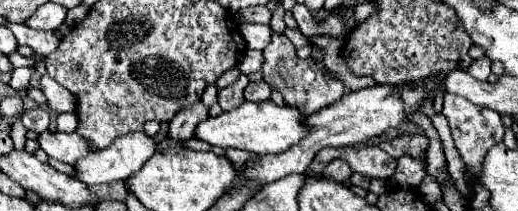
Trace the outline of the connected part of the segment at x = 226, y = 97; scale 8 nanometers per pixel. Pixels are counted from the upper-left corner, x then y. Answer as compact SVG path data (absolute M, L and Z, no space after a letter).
M241 73L237 81L233 81L231 85L227 85L225 89L219 89L219 105L221 105L223 111L233 109L233 107L239 107L245 101L243 91L245 91L247 83L249 83L249 79Z

